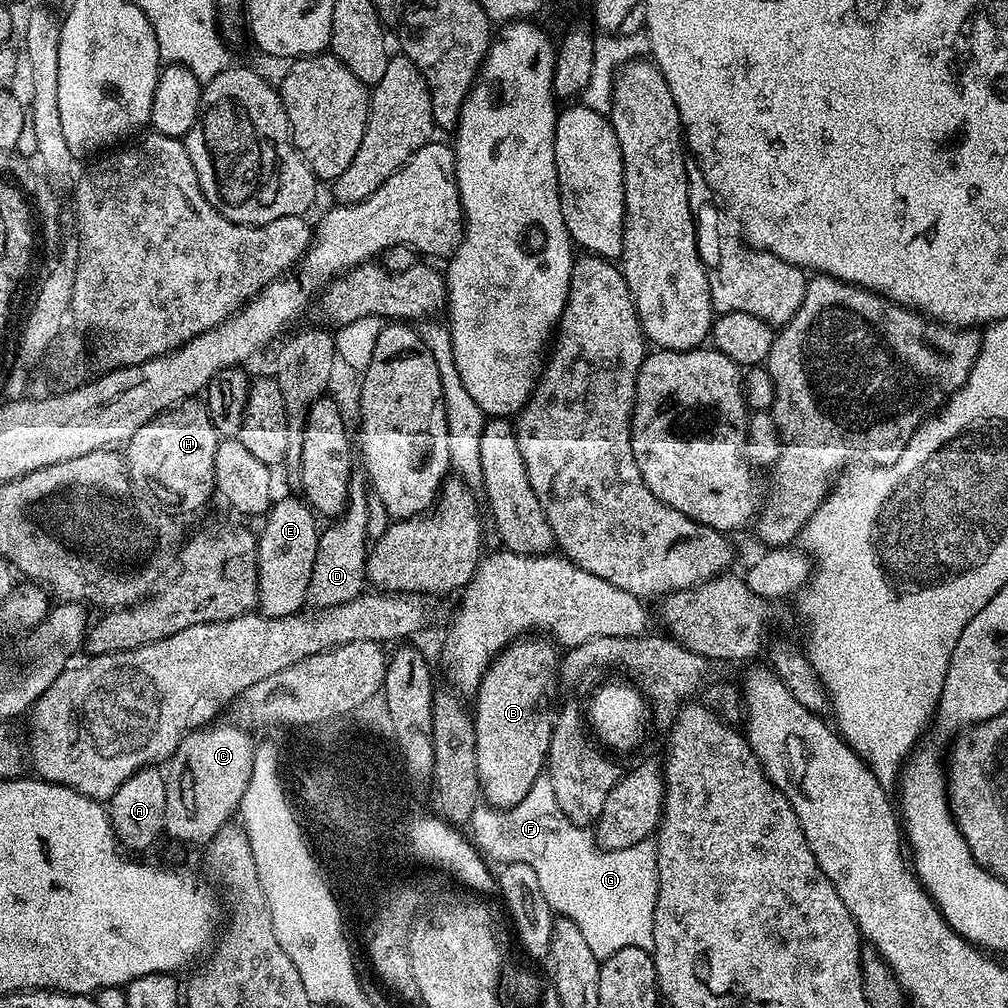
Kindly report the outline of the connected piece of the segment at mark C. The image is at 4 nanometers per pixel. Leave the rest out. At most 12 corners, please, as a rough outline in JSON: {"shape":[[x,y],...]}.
{"shape":[[247,727],[189,731],[166,772],[165,833],[206,846],[241,811]]}

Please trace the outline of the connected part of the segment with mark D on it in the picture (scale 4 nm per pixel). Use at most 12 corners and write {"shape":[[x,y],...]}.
{"shape":[[369,481],[321,531],[308,600],[317,609],[365,591]]}

